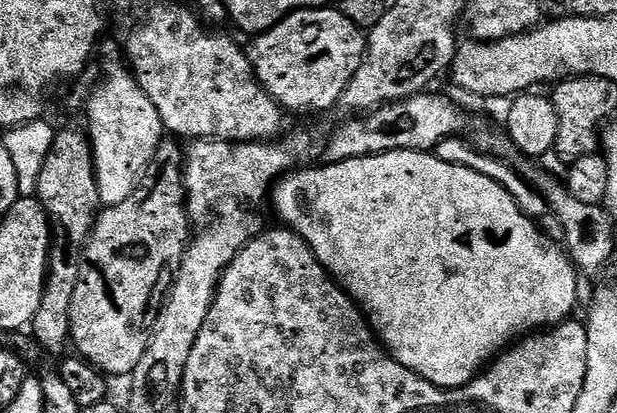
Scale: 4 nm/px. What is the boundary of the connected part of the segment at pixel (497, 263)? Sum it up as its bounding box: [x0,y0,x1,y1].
[270,151,578,387]

